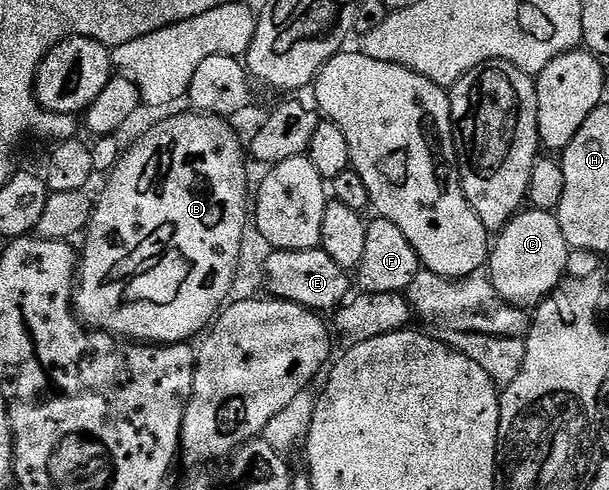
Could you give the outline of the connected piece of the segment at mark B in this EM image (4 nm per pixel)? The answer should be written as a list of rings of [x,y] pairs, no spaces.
[[[195,110],[168,116],[148,128],[126,151],[112,171],[107,173],[108,185],[94,200],[92,217],[83,233],[84,249],[78,252],[78,275],[74,289],[74,311],[89,329],[110,332],[117,338],[127,338],[132,342],[153,344],[182,344],[191,341],[191,336],[199,337],[220,315],[229,303],[228,295],[236,284],[236,271],[240,268],[240,251],[244,248],[244,231],[250,228],[250,192],[248,196],[248,164],[244,161],[246,148],[240,145],[236,132],[227,119],[206,116]]]

